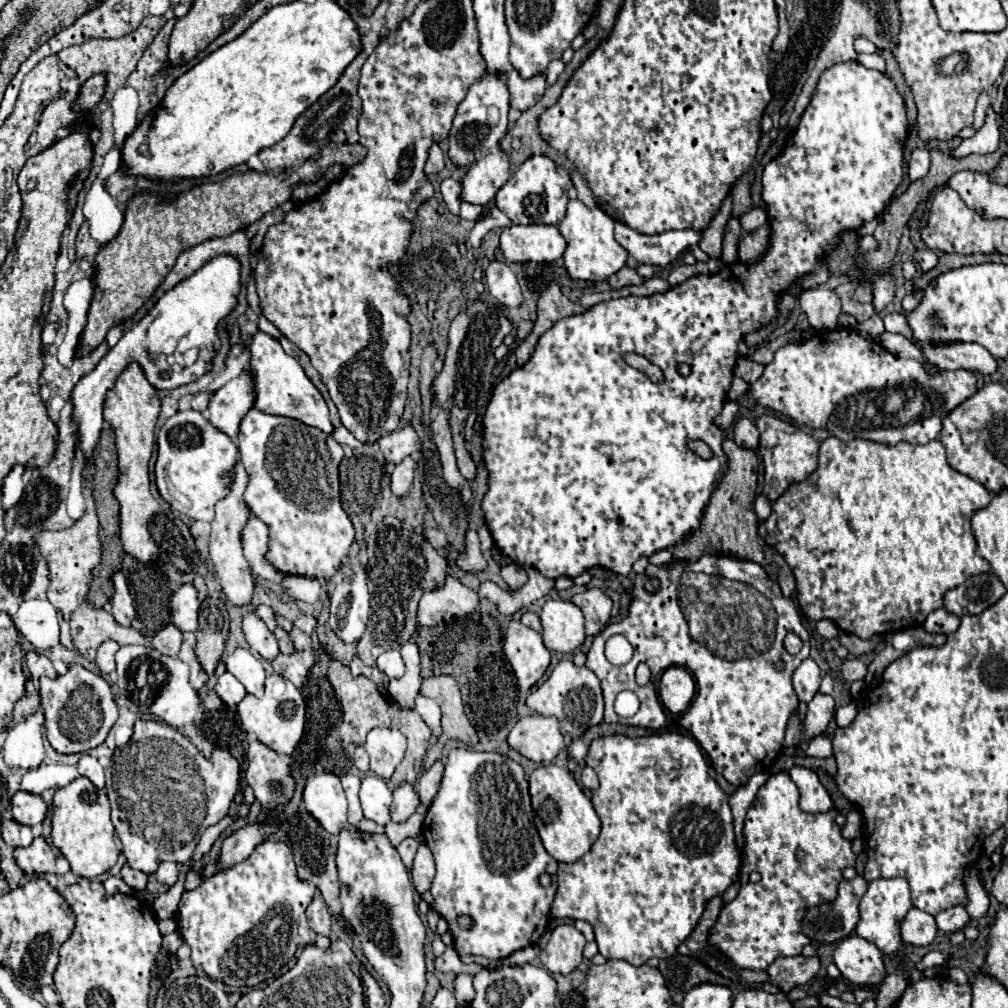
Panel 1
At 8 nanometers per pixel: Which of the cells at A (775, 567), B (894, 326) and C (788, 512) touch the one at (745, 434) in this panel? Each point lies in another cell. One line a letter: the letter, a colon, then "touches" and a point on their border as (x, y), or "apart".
A: touches (743, 446)
B: apart
C: apart

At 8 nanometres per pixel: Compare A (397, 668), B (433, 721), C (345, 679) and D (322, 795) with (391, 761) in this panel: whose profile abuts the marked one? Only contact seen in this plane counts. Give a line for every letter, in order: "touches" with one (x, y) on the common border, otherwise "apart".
A: apart
B: apart
C: touches (397, 730)
D: apart

